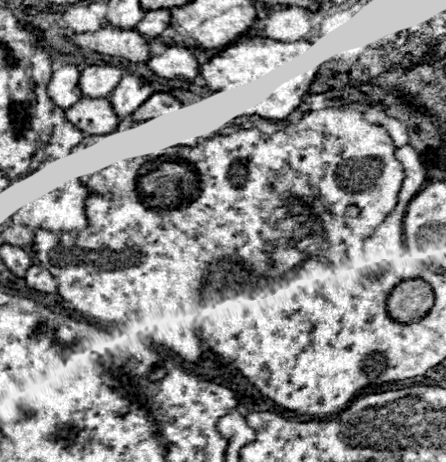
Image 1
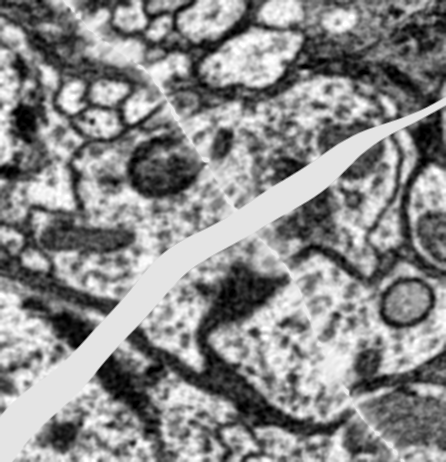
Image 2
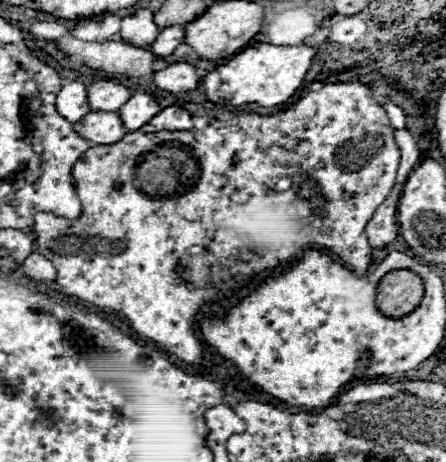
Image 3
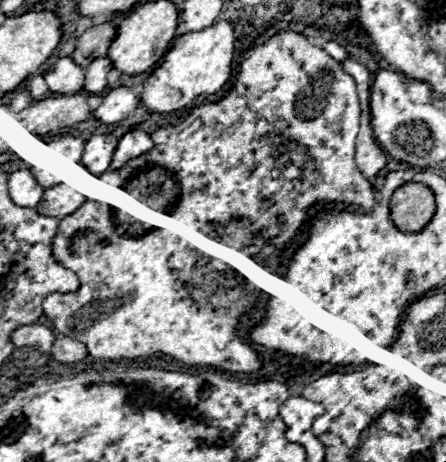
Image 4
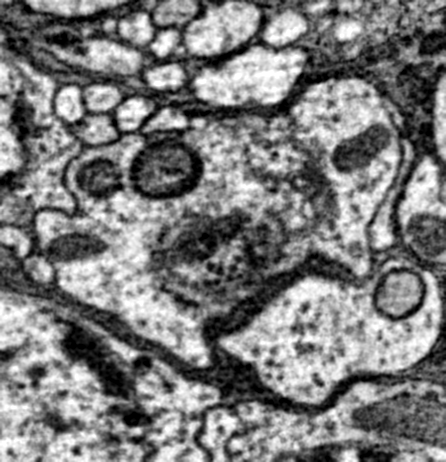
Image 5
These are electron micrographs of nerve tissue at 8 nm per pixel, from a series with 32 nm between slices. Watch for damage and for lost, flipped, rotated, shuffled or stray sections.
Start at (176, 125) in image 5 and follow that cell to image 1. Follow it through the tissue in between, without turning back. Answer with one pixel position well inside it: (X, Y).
(162, 106)

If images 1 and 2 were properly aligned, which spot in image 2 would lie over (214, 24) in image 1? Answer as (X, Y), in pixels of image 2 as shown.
(215, 19)

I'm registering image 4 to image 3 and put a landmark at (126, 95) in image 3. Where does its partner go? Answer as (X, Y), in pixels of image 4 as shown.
(83, 142)

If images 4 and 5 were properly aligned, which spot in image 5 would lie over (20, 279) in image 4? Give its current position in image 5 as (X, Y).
(27, 183)

